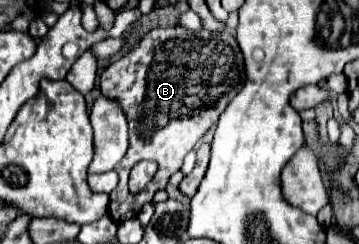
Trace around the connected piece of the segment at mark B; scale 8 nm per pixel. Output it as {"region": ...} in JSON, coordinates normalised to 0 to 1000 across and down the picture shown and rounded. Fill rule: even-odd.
{"region":[[[507,107],[474,115],[474,156],[451,156],[446,115],[407,131],[362,221],[284,295],[284,385],[329,402],[362,525],[362,607],[318,689],[334,721],[329,762],[306,787],[306,885],[318,902],[379,885],[379,852],[418,828],[435,779],[462,770],[474,721],[507,689],[513,639],[607,500],[674,352],[680,254],[657,156],[641,131],[529,131]],[[396,656],[429,656],[440,705],[390,795],[368,803],[357,787],[362,689]]]}

